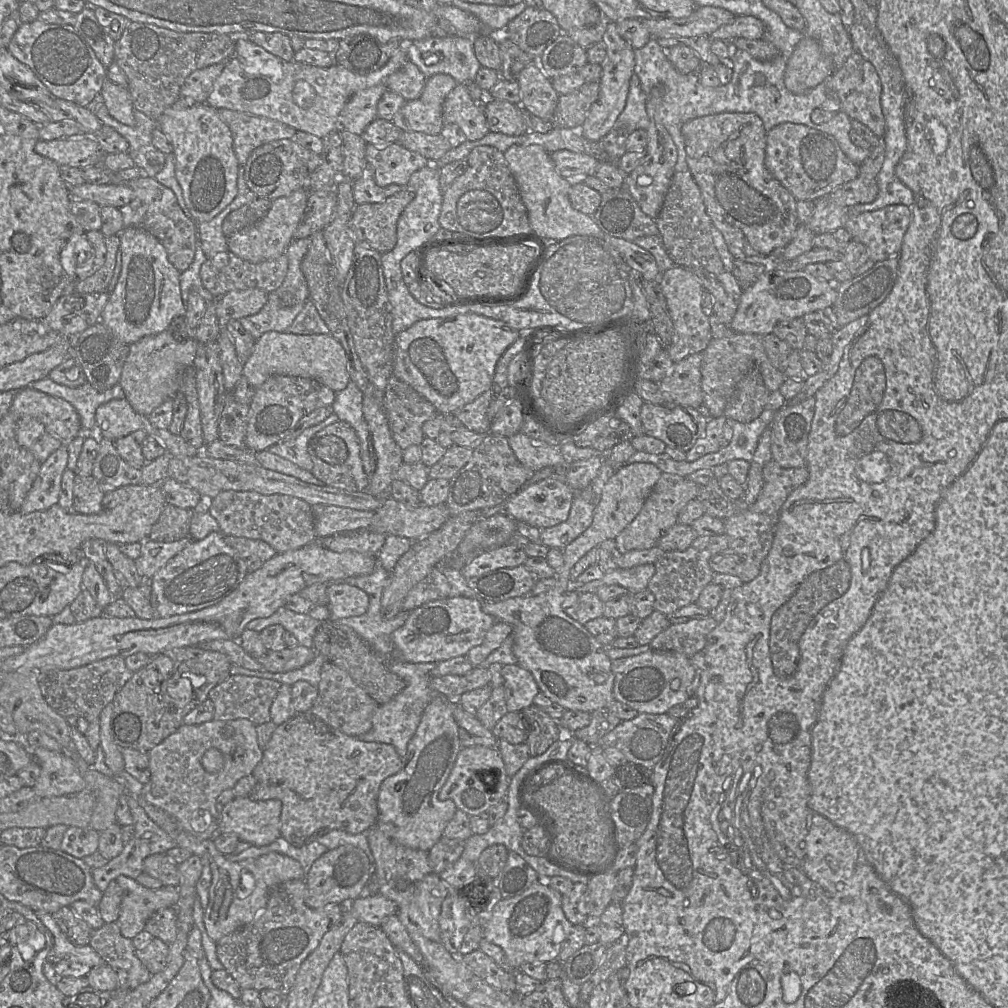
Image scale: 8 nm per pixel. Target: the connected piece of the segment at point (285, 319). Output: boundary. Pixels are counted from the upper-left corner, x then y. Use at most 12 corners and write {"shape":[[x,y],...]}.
{"shape":[[275,291],[239,322],[255,339],[286,332],[305,304],[284,306]]}

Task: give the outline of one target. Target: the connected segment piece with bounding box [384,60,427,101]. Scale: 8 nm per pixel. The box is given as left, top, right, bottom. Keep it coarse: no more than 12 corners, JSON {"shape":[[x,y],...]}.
{"shape":[[408,60],[384,85],[409,101],[420,97],[426,76]]}

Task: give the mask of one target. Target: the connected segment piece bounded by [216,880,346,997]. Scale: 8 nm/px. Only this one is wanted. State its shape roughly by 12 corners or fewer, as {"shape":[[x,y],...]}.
{"shape":[[304,880],[271,891],[216,942],[242,990],[285,997],[345,911],[310,908]]}

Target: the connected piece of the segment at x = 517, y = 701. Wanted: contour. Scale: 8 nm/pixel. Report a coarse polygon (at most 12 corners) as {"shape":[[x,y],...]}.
{"shape":[[503,665],[509,712],[534,704],[540,690],[530,671]]}

